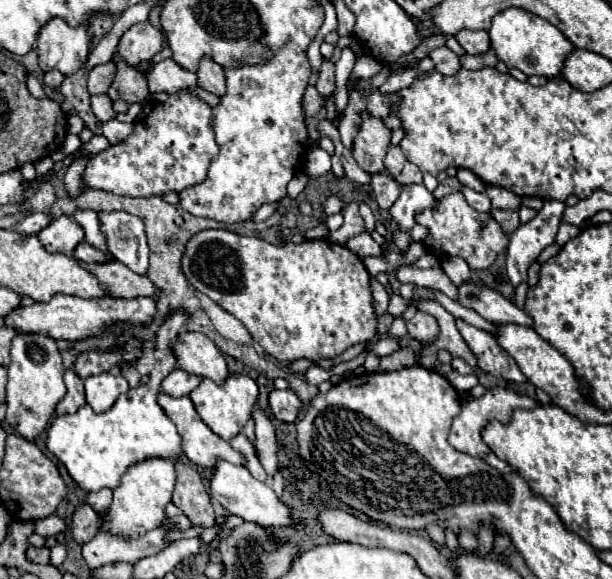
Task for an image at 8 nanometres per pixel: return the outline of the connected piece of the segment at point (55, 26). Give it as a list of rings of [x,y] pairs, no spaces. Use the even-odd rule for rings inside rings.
[[[62,19],[46,23],[38,35],[38,61],[42,71],[58,69],[62,75],[76,73],[88,57],[88,27],[70,27]]]

